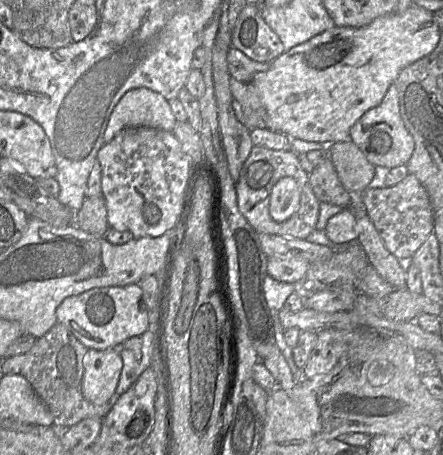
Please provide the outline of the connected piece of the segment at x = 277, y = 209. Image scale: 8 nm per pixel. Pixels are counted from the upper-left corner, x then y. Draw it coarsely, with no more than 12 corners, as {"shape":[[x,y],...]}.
{"shape":[[293,177],[273,186],[270,215],[288,220],[299,208],[301,189]]}

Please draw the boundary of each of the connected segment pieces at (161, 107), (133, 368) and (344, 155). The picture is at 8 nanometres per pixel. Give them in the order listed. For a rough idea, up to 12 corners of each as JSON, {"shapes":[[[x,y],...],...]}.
{"shapes":[[[145,87],[127,91],[104,132],[127,127],[173,132],[168,100]],[[153,331],[141,335],[139,349],[120,352],[123,366],[115,395],[120,396],[150,366]],[[353,141],[328,145],[351,194],[368,189],[375,168]]]}

